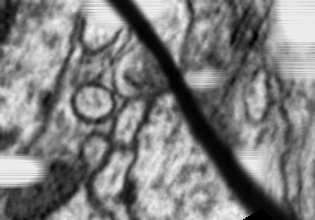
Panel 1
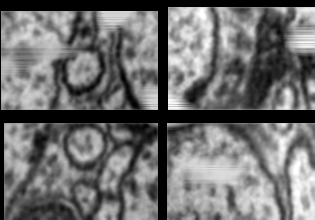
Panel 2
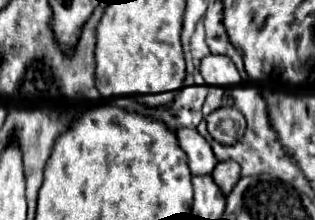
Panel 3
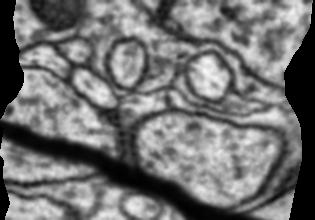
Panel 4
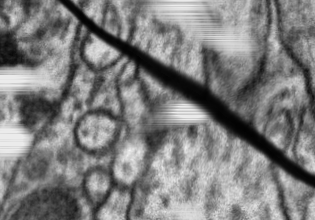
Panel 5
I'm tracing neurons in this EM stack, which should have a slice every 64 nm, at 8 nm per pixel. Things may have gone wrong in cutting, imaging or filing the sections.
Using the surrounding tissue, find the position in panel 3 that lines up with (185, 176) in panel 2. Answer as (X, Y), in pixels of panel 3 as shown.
(132, 153)

